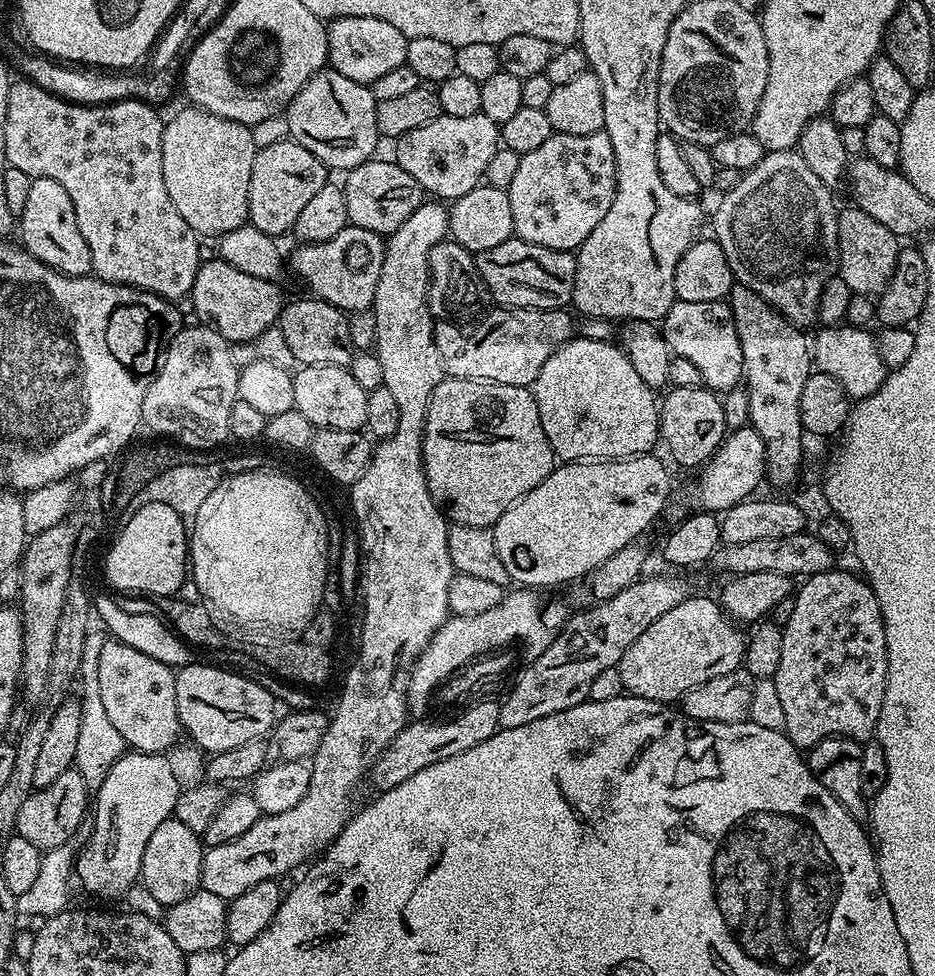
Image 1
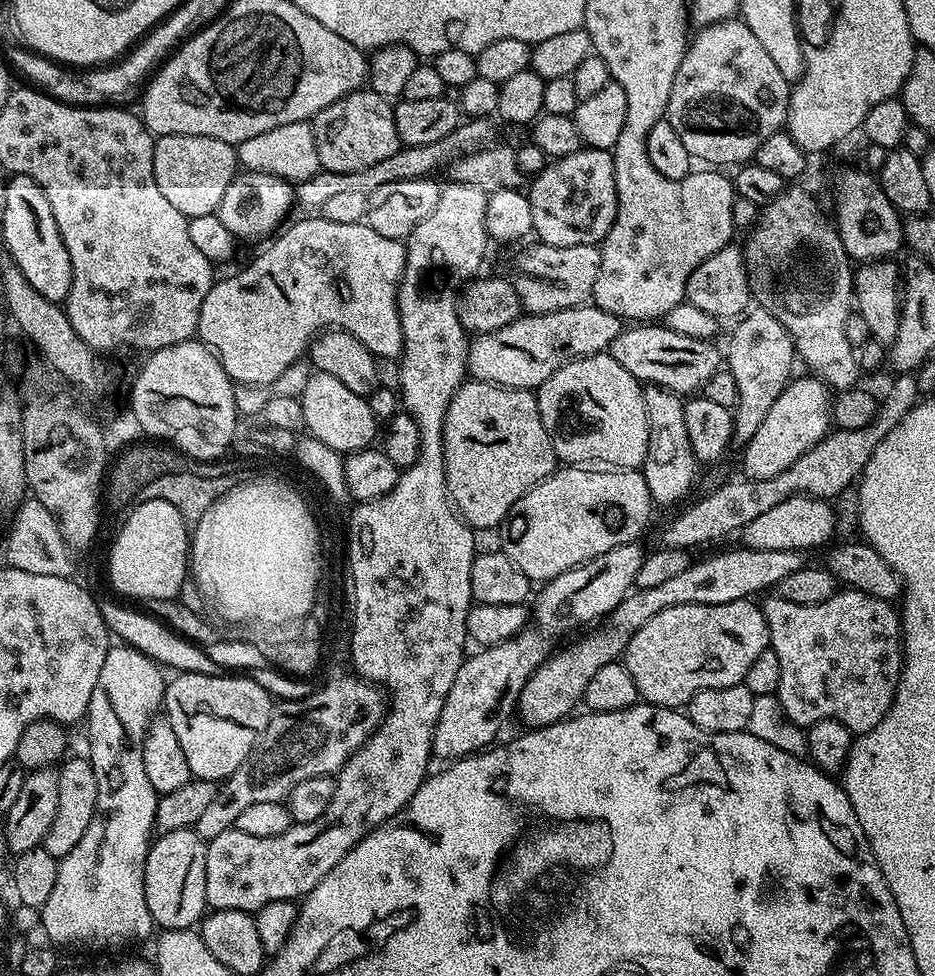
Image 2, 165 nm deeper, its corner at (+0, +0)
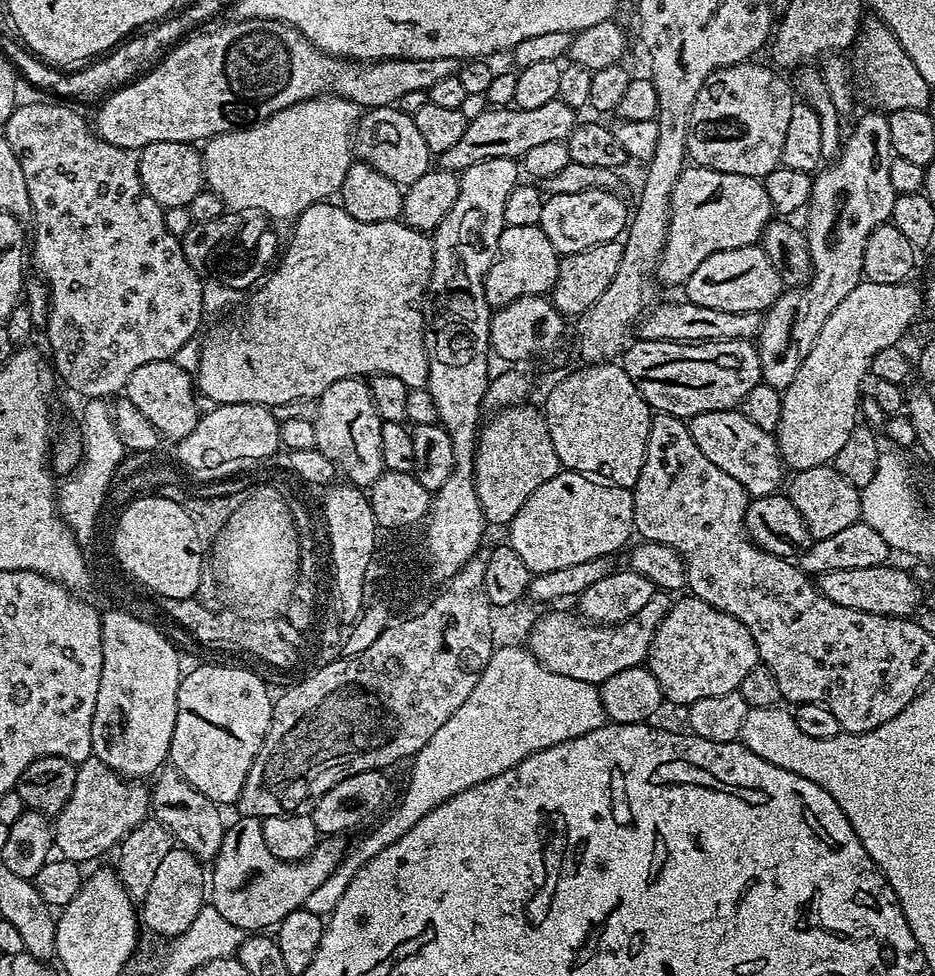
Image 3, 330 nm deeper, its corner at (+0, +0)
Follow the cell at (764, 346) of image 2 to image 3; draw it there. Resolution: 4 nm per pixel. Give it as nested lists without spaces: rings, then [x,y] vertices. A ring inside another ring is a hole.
[[[879,110],[868,113],[847,133],[839,158],[821,167],[812,182],[806,209],[806,233],[812,277],[803,287],[789,287],[763,313],[760,334],[755,341],[760,359],[760,379],[783,390],[794,381],[815,339],[830,314],[865,279],[863,255],[871,232],[892,219],[898,193],[890,182],[890,122]]]

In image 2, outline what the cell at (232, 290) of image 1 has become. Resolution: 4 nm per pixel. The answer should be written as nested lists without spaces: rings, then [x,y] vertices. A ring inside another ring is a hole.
[[[319,214],[313,215],[311,218],[300,218],[295,222],[297,224],[289,223],[287,227],[271,241],[273,244],[270,245],[261,256],[254,257],[252,264],[246,265],[241,272],[236,272],[233,276],[226,277],[225,280],[217,279],[215,283],[213,283],[212,288],[206,294],[206,298],[202,302],[202,310],[198,314],[198,326],[196,327],[196,331],[199,339],[203,340],[204,343],[216,353],[216,357],[222,362],[226,374],[237,385],[264,384],[264,386],[271,386],[278,378],[278,374],[282,374],[282,370],[286,370],[286,366],[301,363],[303,356],[300,355],[302,355],[303,352],[305,355],[305,353],[309,351],[312,341],[315,340],[321,332],[327,332],[329,330],[339,330],[354,334],[354,338],[358,338],[358,342],[362,342],[362,346],[366,346],[376,357],[399,361],[404,350],[404,335],[402,334],[402,322],[398,314],[398,304],[400,282],[404,274],[405,245],[399,240],[386,238],[382,234],[378,234],[378,230],[374,230],[366,222],[358,224],[330,222]]]

